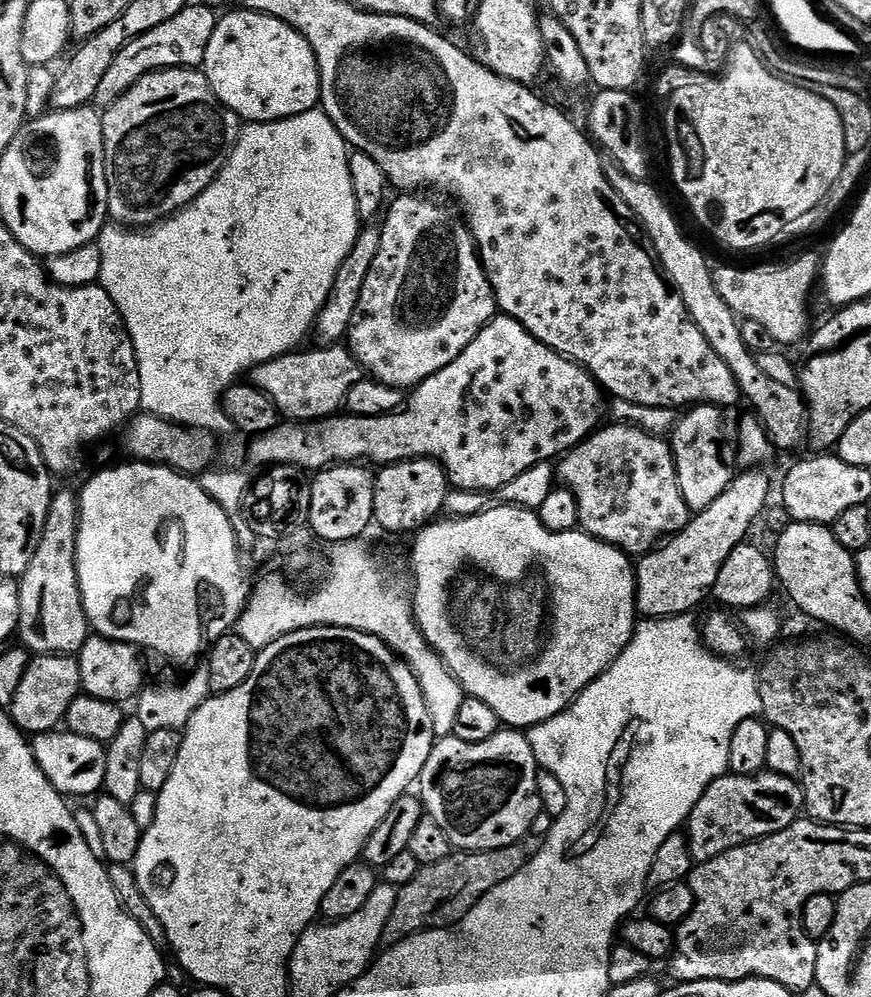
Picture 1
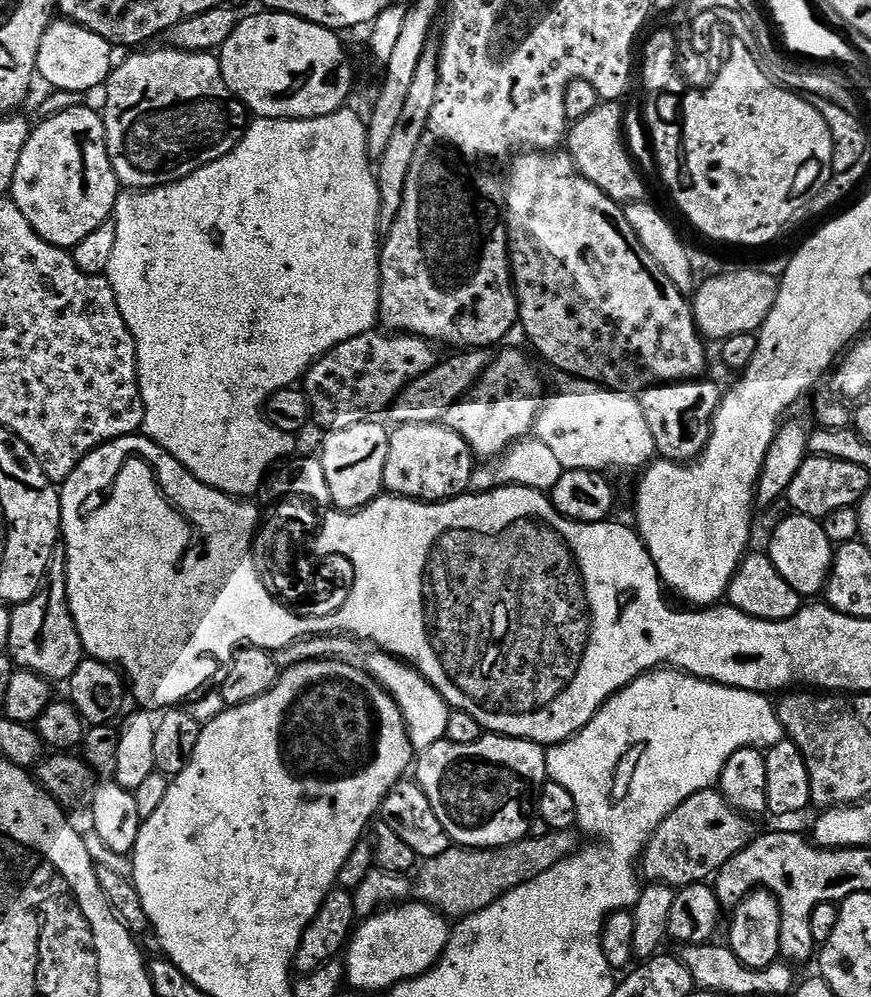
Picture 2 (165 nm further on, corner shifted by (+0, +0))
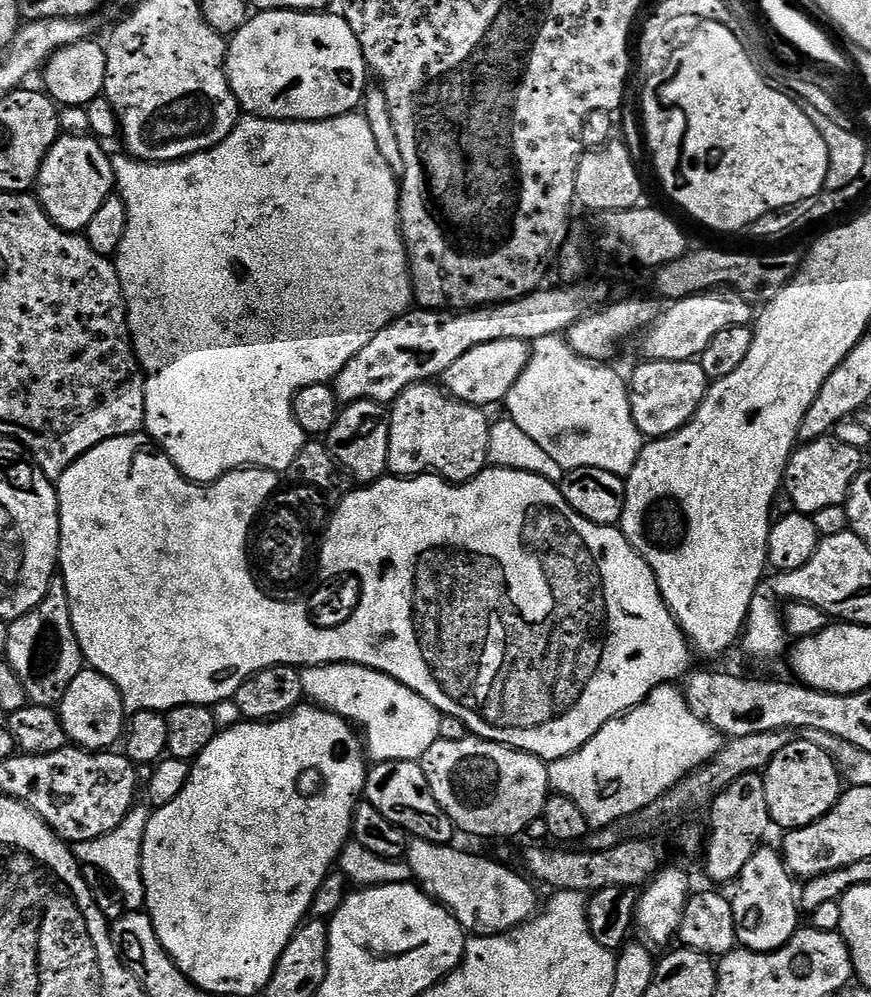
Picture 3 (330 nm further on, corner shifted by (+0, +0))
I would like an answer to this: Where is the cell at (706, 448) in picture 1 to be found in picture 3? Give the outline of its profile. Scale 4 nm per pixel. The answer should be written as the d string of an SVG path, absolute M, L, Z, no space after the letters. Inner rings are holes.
M649 360L640 365L630 375L628 385L629 402L634 422L645 438L669 436L683 428L692 415L700 409L704 396L708 393L710 381L696 360Z

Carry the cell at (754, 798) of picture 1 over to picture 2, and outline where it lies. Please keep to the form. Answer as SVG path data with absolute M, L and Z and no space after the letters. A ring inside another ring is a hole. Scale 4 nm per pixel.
M718 790L699 792L686 798L686 802L658 826L655 834L648 837L648 845L638 861L643 879L679 890L715 877L726 861L752 843L754 831L748 820L751 819L745 813L729 806Z

